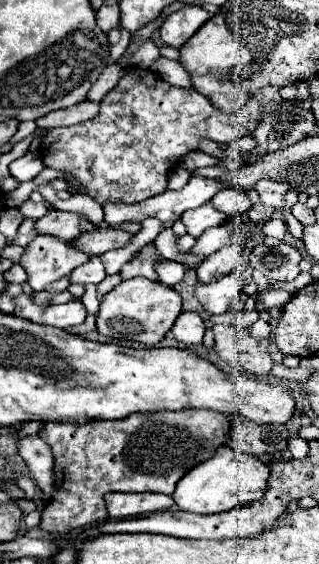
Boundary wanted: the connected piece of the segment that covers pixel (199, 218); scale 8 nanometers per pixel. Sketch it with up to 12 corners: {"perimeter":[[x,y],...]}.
{"perimeter":[[211,203],[181,215],[187,233],[197,239],[205,229],[229,217]]}

